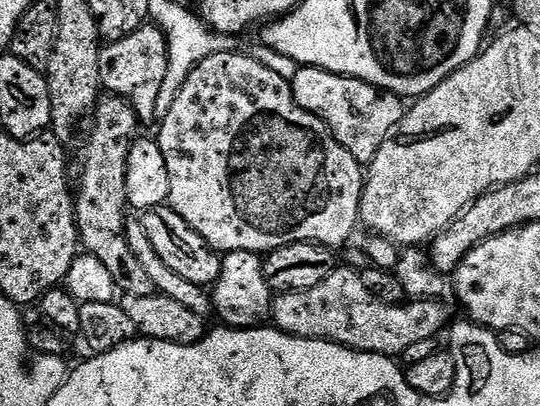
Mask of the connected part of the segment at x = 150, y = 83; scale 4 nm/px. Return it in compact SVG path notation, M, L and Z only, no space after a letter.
M147 21L134 33L128 33L115 43L106 43L100 50L100 81L102 91L127 99L136 113L139 124L155 122L156 97L160 97L160 89L164 85L164 77L168 74L168 45L164 33L153 22Z

